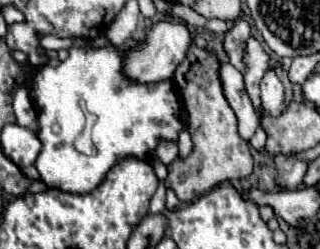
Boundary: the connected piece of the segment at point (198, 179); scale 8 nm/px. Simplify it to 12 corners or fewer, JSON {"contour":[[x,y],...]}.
{"contour":[[192,45],[176,67],[188,159],[166,187],[190,203],[246,179],[254,159],[222,95],[218,61]]}

